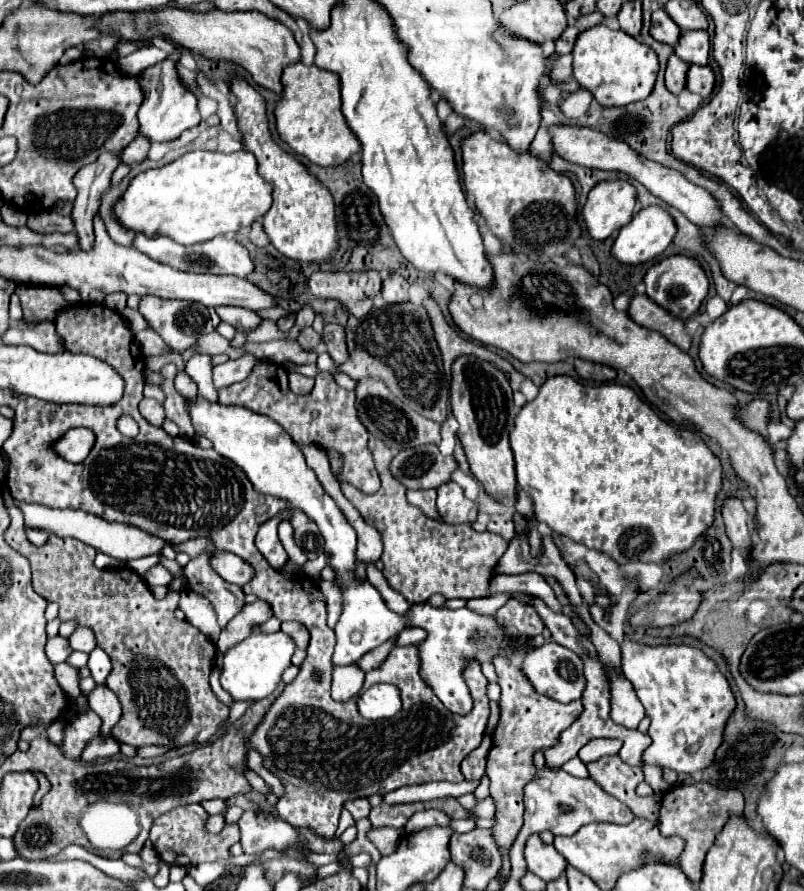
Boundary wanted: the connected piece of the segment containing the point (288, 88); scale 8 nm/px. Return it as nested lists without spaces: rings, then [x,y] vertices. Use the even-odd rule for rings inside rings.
[[[296,62],[296,64],[290,64],[290,66],[284,68],[280,82],[282,82],[282,98],[278,100],[278,104],[274,108],[276,130],[278,130],[280,138],[296,154],[306,156],[310,162],[314,162],[318,166],[338,166],[360,150],[360,142],[358,142],[356,134],[348,128],[348,124],[344,120],[344,114],[340,110],[340,82],[338,82],[338,76],[334,72],[322,70],[314,64],[307,66],[302,62]]]

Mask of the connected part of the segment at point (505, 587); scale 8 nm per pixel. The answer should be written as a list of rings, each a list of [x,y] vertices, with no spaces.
[[[526,572],[526,574],[500,574],[494,582],[492,582],[492,590],[494,592],[504,592],[504,594],[518,594],[518,596],[526,596],[526,594],[534,594],[545,601],[547,606],[561,613],[561,606],[555,593],[549,584],[546,584],[544,576],[536,574],[536,572]]]

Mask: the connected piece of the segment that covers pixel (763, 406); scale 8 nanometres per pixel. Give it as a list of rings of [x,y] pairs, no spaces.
[[[752,400],[748,406],[740,408],[740,420],[754,432],[760,432],[762,436],[766,436],[768,412],[770,412],[770,408],[768,408],[766,400]]]

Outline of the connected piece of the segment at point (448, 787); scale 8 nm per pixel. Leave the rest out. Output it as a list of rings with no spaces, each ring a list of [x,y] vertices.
[[[464,780],[460,784],[452,782],[428,782],[420,786],[408,786],[408,788],[398,788],[396,792],[390,792],[384,796],[386,804],[400,804],[400,802],[426,802],[426,800],[436,800],[436,798],[446,798],[446,796],[464,796],[472,794],[478,788],[480,780]]]

